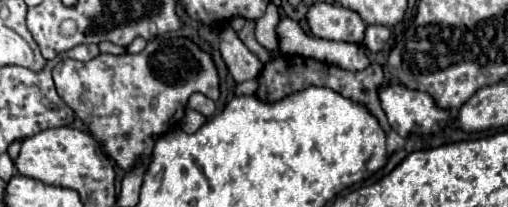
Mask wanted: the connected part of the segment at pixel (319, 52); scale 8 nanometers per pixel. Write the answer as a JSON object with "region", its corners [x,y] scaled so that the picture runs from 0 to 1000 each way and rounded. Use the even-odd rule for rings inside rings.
{"region":[[[553,77],[545,164],[549,164],[549,242],[557,261],[604,271],[640,309],[659,309],[675,338],[715,338],[726,309],[726,280],[707,213],[652,203],[608,174],[593,145],[593,126],[581,97],[565,77]]]}

